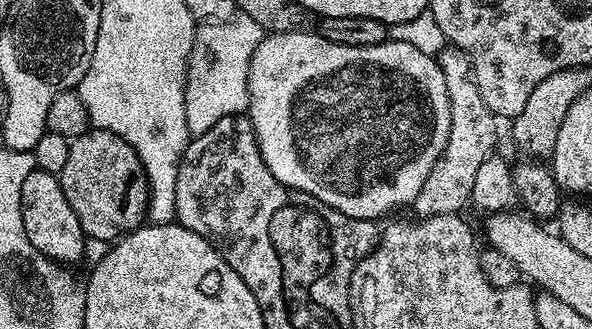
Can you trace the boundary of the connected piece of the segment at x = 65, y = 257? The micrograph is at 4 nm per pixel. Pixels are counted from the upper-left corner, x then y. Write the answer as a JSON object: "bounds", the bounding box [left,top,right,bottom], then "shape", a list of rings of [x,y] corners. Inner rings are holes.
{"bounds":[22,169,86,264],"shape":[[[34,169],[26,180],[22,180],[22,228],[26,228],[26,236],[30,236],[30,244],[38,252],[42,252],[50,260],[61,264],[73,264],[86,254],[86,235],[82,224],[78,224],[78,216],[74,208],[70,208],[70,200],[66,200],[66,192],[62,192],[59,177],[50,172]]]}

